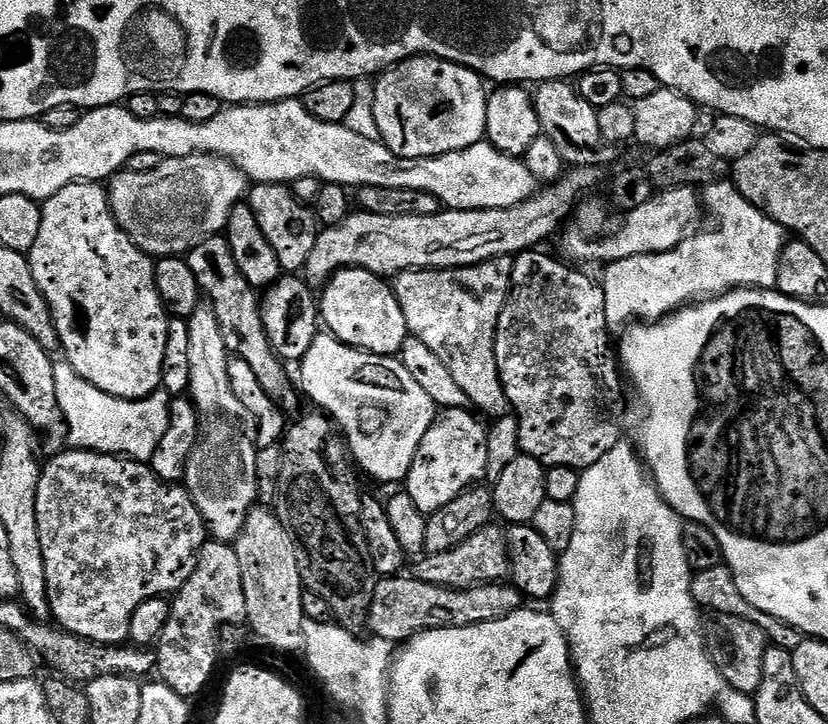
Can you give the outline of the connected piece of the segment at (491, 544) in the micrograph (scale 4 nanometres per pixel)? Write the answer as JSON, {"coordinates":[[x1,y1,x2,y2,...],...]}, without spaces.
{"coordinates":[[493,522,466,538,466,542,445,552,425,555,413,564,416,565,413,566,411,575,415,579,443,588,474,588,477,584,499,584,509,579,512,570,512,559,508,556,508,534,499,523]]}

